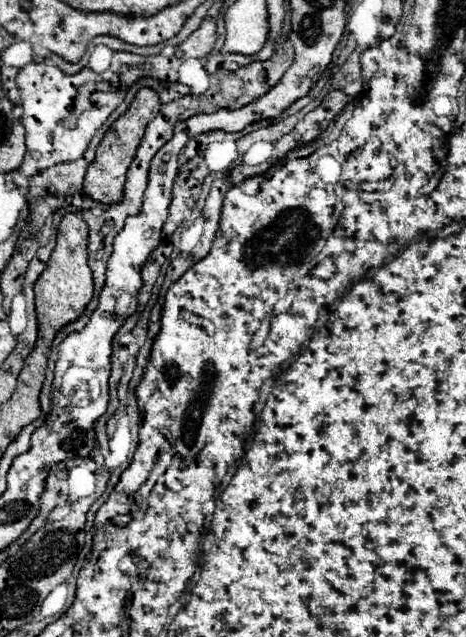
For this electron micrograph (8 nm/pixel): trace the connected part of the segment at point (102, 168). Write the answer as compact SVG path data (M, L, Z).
M141 87L133 99L133 103L129 105L129 109L109 127L109 131L105 133L105 137L101 139L95 159L93 163L87 167L87 175L83 181L83 191L101 203L119 203L123 199L123 183L125 183L125 173L135 157L135 151L139 147L139 141L145 133L147 123L159 113L159 97L155 93L155 89L149 87Z

